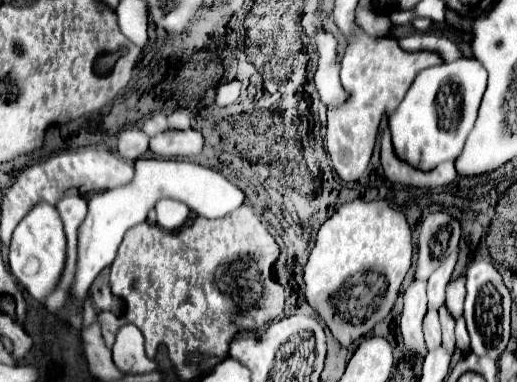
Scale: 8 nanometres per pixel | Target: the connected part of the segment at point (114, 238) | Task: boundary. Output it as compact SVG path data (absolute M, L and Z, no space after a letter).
M136 160L136 176L130 184L98 192L88 198L88 214L78 228L78 264L74 276L74 300L78 300L78 304L84 304L84 298L94 278L114 262L116 250L126 230L144 222L148 210L160 198L174 196L178 196L180 202L186 200L186 206L194 208L194 214L202 218L222 218L234 212L244 202L244 192L212 168L204 168L186 160Z

